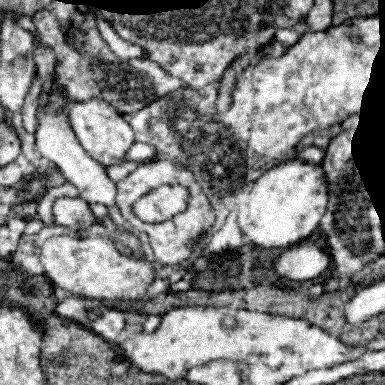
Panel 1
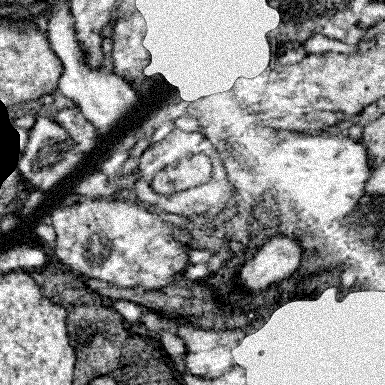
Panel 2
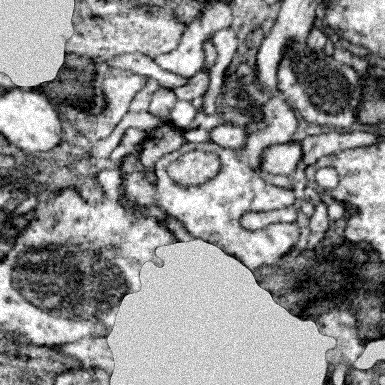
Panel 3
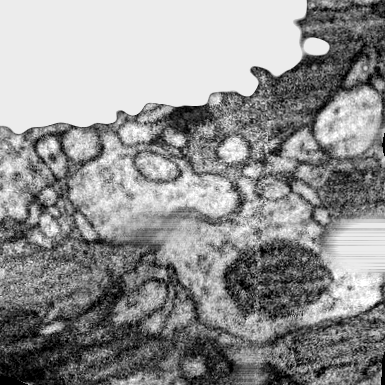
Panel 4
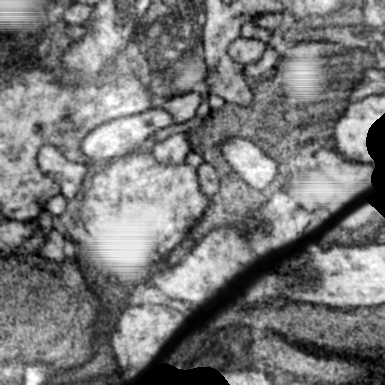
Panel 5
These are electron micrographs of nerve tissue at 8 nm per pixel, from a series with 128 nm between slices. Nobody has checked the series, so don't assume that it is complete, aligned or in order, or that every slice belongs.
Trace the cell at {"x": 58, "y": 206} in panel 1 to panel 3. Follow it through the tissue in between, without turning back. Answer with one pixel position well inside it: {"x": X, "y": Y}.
{"x": 280, "y": 159}

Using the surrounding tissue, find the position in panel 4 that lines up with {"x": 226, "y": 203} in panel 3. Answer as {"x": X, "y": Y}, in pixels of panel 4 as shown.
{"x": 136, "y": 201}

